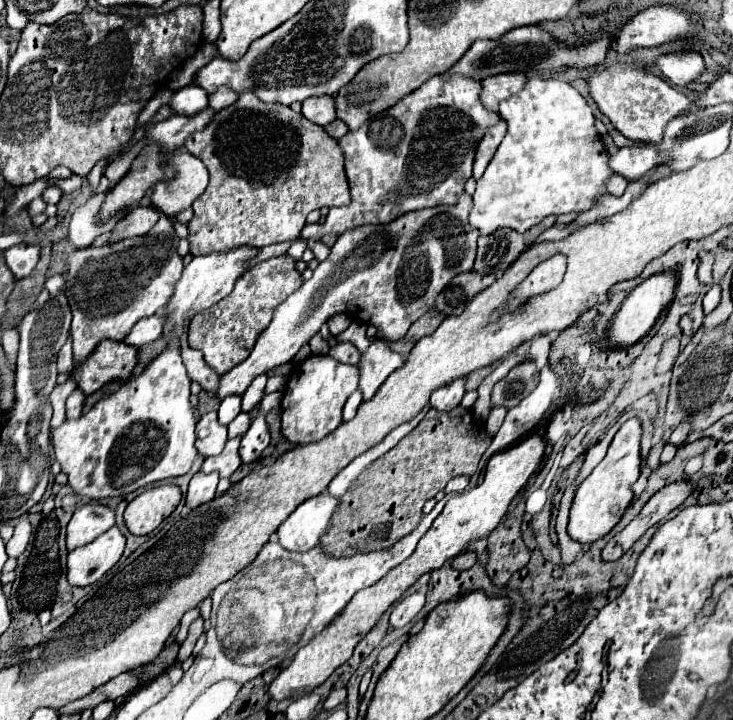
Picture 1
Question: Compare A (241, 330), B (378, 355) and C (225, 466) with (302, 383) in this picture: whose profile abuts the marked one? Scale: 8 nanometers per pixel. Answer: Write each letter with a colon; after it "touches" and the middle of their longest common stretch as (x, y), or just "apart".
A: apart
B: touches (359, 375)
C: apart

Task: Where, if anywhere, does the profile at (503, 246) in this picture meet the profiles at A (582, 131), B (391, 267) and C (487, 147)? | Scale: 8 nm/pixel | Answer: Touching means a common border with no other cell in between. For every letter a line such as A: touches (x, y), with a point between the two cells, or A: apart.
A: touches (517, 230)
B: touches (475, 252)
C: apart

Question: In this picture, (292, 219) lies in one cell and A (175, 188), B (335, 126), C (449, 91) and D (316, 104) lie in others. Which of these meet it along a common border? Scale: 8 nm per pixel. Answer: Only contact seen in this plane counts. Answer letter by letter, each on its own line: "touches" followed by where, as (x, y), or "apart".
A: touches (206, 170)
B: touches (329, 134)
C: touches (346, 177)
D: touches (311, 120)

